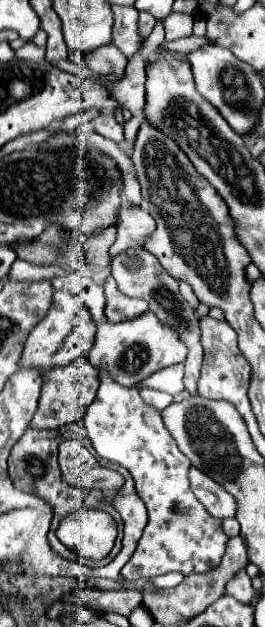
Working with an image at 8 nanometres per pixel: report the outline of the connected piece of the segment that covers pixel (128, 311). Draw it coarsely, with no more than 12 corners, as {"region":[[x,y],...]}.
{"region":[[113,277],[105,281],[105,317],[111,323],[139,317],[147,301],[119,293]]}

